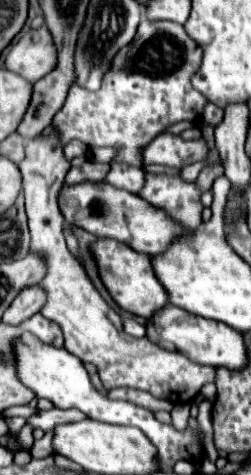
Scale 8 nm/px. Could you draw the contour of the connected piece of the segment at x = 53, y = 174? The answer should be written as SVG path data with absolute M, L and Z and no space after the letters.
M48 126L38 138L26 142L26 156L18 164L24 176L24 196L26 196L26 214L32 234L32 250L44 254L46 258L46 276L40 286L48 294L46 306L40 310L46 318L56 322L64 332L64 348L78 356L82 362L92 362L98 370L100 382L106 390L112 388L136 388L146 390L156 398L170 400L172 404L186 404L196 398L200 388L214 380L212 366L200 366L188 360L180 352L168 352L148 338L128 336L122 328L120 316L102 300L92 282L88 280L84 268L68 252L64 240L64 218L58 208L58 192L64 184L70 162L66 160L62 146L58 146L56 128Z

